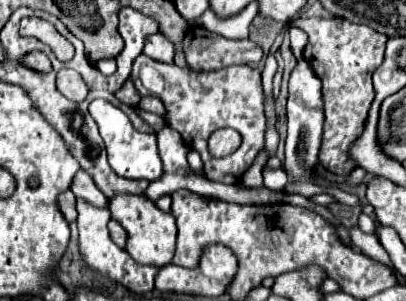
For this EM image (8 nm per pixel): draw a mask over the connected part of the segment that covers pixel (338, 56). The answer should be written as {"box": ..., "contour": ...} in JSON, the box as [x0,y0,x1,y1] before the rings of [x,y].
{"box":[291,18,387,174],"contour":[[[297,18],[291,22],[291,26],[299,26],[307,32],[309,42],[305,46],[303,58],[311,64],[323,86],[325,122],[319,162],[333,174],[349,174],[355,168],[355,162],[347,158],[347,148],[363,130],[367,110],[375,96],[371,74],[383,62],[387,36],[375,32],[365,24],[353,24],[343,18]]]}

